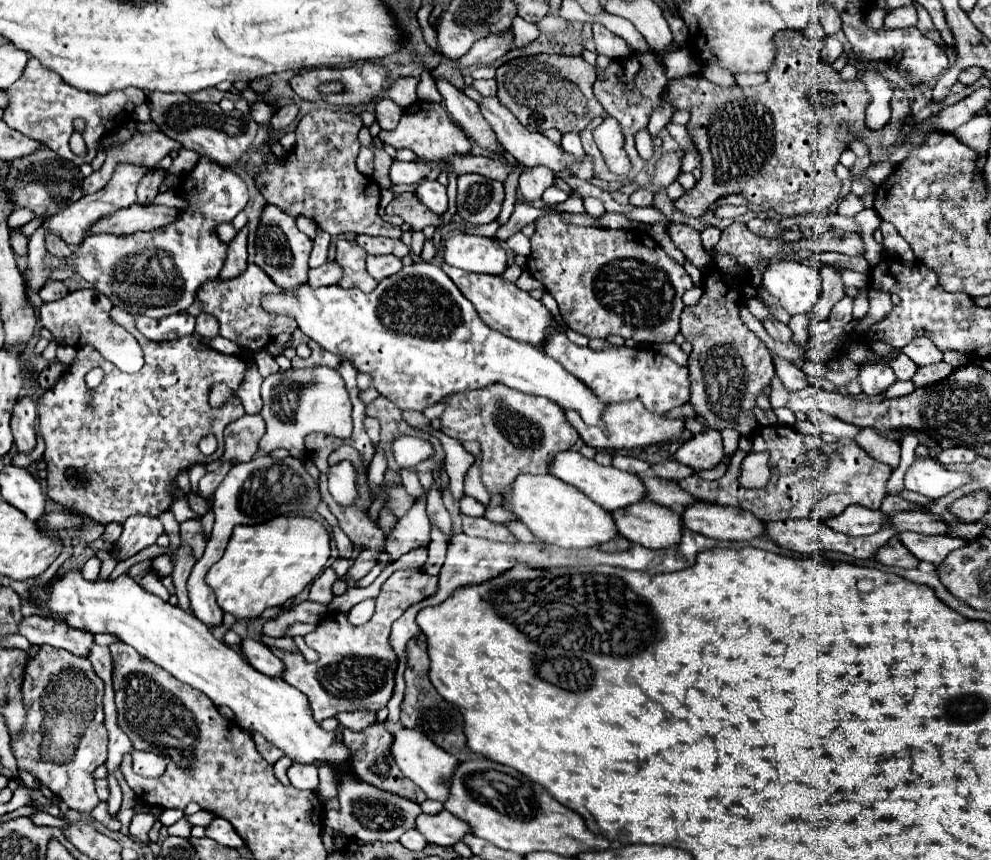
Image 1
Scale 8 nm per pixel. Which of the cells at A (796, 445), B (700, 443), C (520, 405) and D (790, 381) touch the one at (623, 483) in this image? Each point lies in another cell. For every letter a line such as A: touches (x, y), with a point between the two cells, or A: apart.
A: touches (645, 487)
B: apart
C: touches (553, 458)
D: apart

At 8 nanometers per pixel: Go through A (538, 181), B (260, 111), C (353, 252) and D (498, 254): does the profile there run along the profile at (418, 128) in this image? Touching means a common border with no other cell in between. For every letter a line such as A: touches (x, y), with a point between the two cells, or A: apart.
A: apart
B: apart
C: apart
D: apart

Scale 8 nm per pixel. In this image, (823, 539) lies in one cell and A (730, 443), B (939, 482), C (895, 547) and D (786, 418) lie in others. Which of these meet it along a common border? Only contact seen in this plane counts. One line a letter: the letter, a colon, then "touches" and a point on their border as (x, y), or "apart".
A: apart
B: apart
C: touches (883, 545)
D: apart

